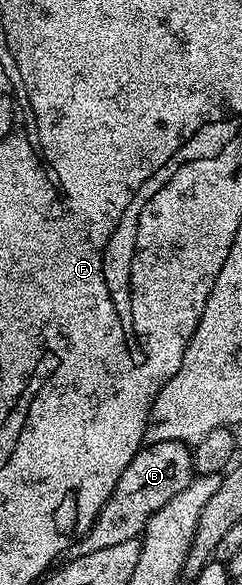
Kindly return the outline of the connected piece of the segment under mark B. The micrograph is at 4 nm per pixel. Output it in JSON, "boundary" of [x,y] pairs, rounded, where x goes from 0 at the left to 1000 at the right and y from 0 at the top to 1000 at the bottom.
{"boundary":[[[632,754],[595,759],[550,778],[533,798],[500,805],[483,832],[417,867],[384,901],[302,933],[306,950],[368,949],[384,942],[434,942],[434,935],[483,935],[483,928],[554,925],[616,885],[715,846],[781,832],[798,814],[793,769],[752,754]]]}

